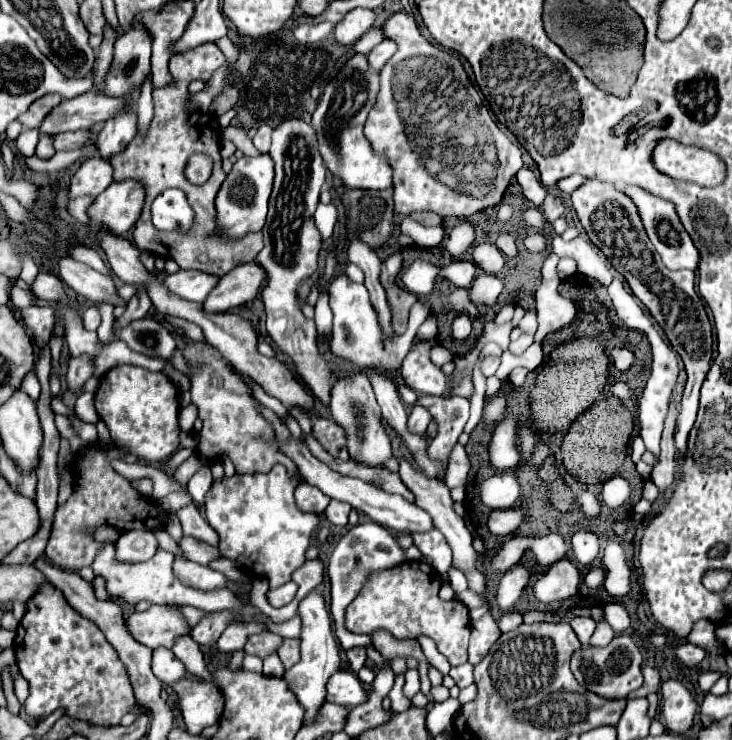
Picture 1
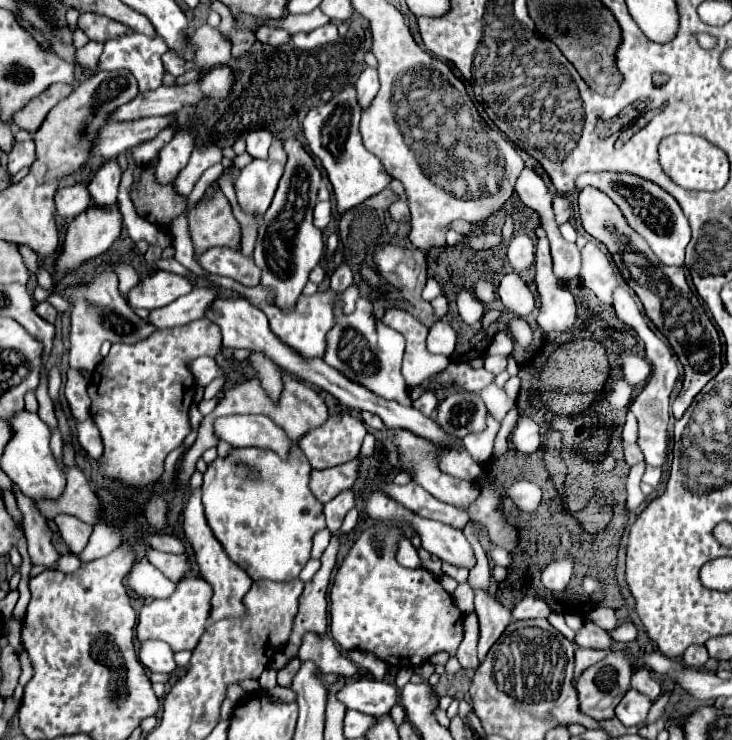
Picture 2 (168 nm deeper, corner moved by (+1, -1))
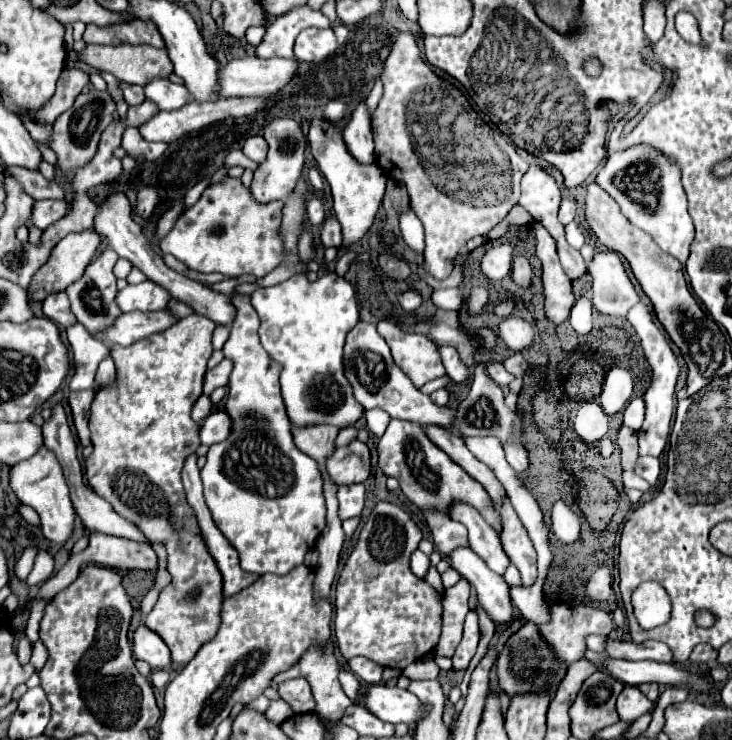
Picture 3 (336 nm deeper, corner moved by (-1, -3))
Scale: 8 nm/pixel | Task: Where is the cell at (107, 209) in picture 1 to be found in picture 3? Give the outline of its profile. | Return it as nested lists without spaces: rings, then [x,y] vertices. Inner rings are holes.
[[[88,229],[84,233],[68,233],[68,237],[64,237],[50,253],[48,261],[38,269],[38,273],[34,275],[30,287],[28,287],[28,295],[34,301],[44,301],[48,295],[64,291],[70,283],[74,283],[84,269],[90,265],[90,261],[94,259],[98,247],[100,247],[100,235],[94,229]]]

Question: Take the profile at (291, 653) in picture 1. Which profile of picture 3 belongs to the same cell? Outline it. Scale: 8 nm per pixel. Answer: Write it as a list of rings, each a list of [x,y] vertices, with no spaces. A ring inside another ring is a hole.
[[[296,677],[296,679],[280,683],[278,693],[286,703],[290,703],[294,713],[314,711],[314,697],[312,697],[310,685],[308,685],[308,681],[304,681],[304,677]]]

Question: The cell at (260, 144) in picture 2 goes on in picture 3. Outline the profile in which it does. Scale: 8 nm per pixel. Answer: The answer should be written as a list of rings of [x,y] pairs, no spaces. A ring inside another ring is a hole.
[[[256,135],[256,137],[248,137],[246,143],[242,145],[242,151],[248,159],[256,161],[256,163],[262,163],[266,153],[268,153],[268,143],[264,141],[262,135]]]

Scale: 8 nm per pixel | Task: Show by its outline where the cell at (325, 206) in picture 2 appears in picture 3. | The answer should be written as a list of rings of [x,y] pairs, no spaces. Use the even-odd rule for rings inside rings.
[[[310,199],[306,215],[308,215],[308,221],[312,223],[312,227],[320,227],[324,223],[324,217],[326,217],[322,201],[320,199]]]

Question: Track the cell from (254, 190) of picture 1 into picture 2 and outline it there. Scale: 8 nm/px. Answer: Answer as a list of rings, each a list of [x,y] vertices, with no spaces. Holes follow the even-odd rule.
[[[276,137],[272,141],[268,159],[254,159],[248,167],[240,171],[234,189],[242,211],[246,213],[258,211],[260,215],[266,213],[266,209],[272,203],[274,191],[278,189],[278,181],[284,173],[284,165],[286,165],[284,139]]]

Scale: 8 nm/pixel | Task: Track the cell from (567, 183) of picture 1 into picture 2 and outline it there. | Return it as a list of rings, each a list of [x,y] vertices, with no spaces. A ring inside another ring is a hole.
[[[598,171],[598,173],[580,175],[576,181],[576,187],[582,189],[586,185],[592,185],[592,187],[604,191],[620,207],[628,225],[648,241],[650,249],[662,263],[676,265],[676,267],[684,265],[684,249],[690,241],[690,225],[688,225],[688,219],[684,217],[678,201],[670,193],[666,193],[660,185],[656,185],[648,179],[642,179],[638,175],[614,173],[614,171]]]

